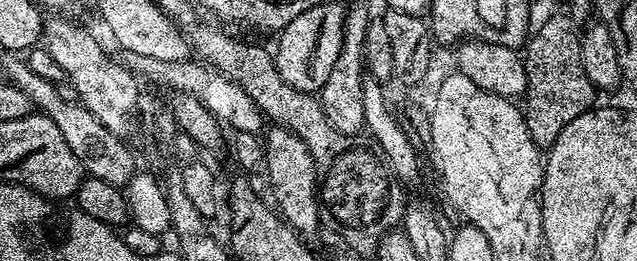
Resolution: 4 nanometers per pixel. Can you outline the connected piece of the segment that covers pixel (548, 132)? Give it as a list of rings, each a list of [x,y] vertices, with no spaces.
[[[548,17],[538,25],[522,49],[528,88],[522,101],[522,112],[534,143],[541,147],[551,147],[566,123],[578,119],[578,115],[593,108],[595,101],[592,100],[598,96],[598,90],[583,69],[580,54],[581,34],[572,26],[571,19]]]

